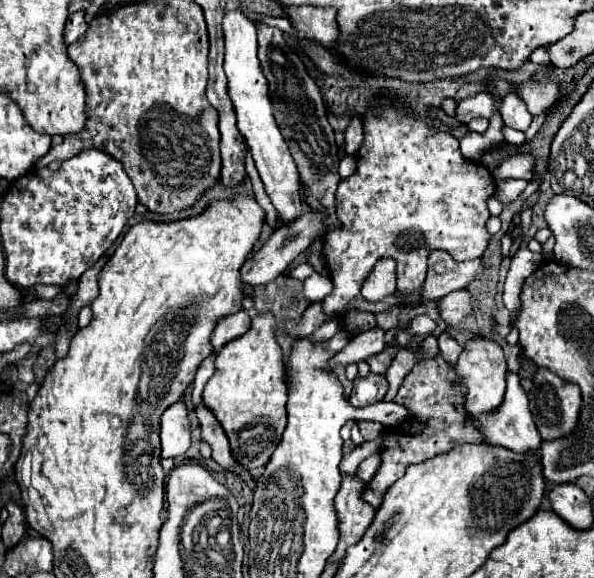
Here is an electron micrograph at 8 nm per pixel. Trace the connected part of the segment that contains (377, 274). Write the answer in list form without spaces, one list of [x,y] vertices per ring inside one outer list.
[[[382,258],[370,276],[362,284],[362,296],[368,302],[384,300],[386,296],[396,292],[396,274],[394,274],[394,260],[392,258]]]

